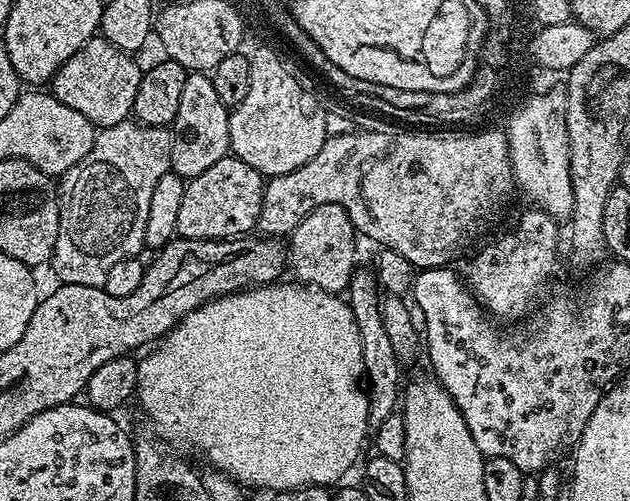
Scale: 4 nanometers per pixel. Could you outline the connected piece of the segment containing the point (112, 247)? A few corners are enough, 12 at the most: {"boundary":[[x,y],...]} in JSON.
{"boundary":[[169,127],[100,128],[59,176],[61,283],[142,254]]}

